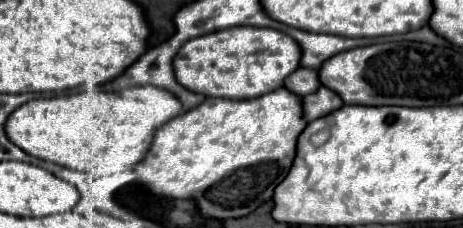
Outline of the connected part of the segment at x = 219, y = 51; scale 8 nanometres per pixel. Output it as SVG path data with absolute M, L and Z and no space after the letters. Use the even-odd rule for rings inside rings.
M230 27L196 37L182 45L174 59L180 85L206 97L252 99L282 87L284 79L300 67L302 49L286 33L268 27Z

